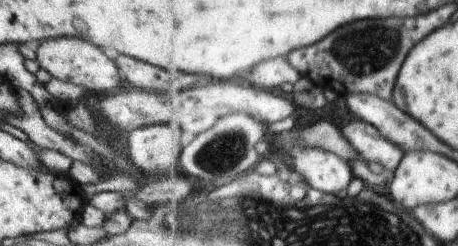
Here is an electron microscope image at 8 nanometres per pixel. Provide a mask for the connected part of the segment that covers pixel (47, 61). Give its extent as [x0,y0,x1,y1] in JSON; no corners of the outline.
[36,37,125,91]

